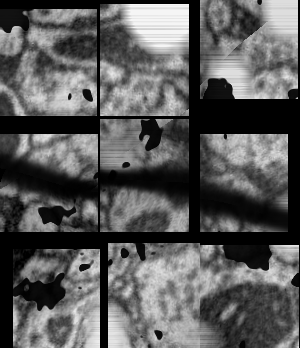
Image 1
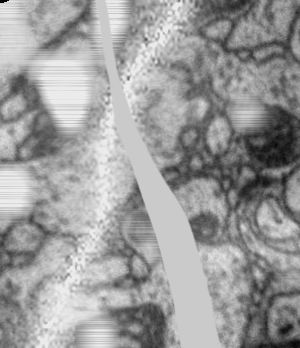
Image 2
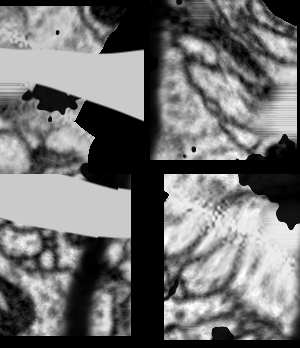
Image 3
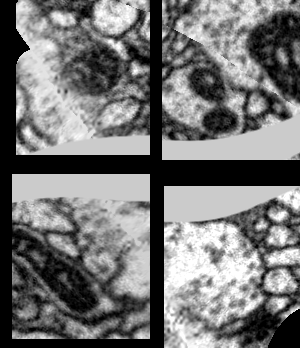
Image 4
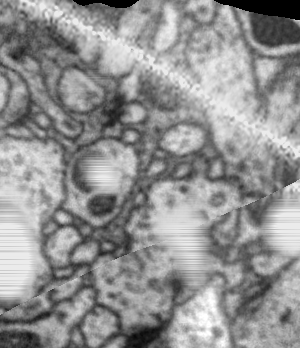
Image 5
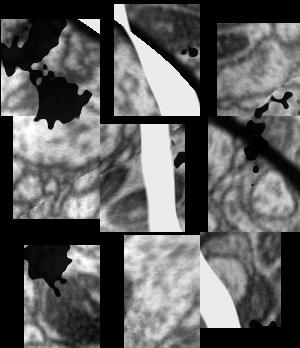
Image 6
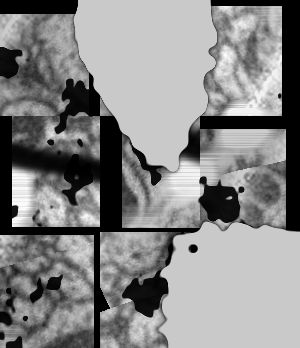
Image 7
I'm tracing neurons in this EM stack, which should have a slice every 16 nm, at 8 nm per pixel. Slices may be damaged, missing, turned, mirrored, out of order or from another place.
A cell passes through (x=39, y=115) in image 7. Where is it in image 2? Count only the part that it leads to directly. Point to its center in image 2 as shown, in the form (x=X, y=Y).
(x=295, y=319)

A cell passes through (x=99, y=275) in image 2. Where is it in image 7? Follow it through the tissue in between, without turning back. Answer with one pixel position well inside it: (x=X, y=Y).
(x=33, y=314)

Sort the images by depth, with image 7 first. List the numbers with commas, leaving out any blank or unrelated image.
7, 5, 3, 1, 6, 4, 2

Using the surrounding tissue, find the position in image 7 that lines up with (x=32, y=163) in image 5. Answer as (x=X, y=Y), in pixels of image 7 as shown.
(x=67, y=40)

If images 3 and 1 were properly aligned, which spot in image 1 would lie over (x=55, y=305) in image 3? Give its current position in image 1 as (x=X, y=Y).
(x=190, y=291)

